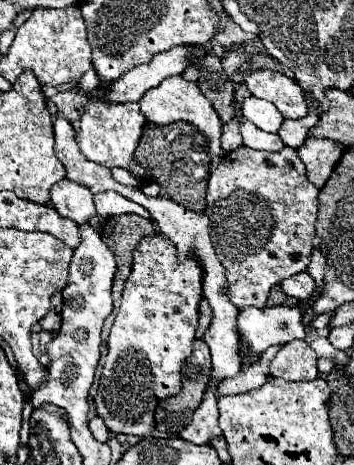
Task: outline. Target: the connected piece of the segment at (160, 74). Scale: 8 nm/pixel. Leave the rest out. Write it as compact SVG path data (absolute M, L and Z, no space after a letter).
M178 45L168 51L156 53L150 63L144 67L134 67L132 71L120 75L112 83L112 91L108 93L108 101L114 103L126 103L126 101L138 101L148 89L156 87L160 81L172 75L180 75L192 59L190 47Z

